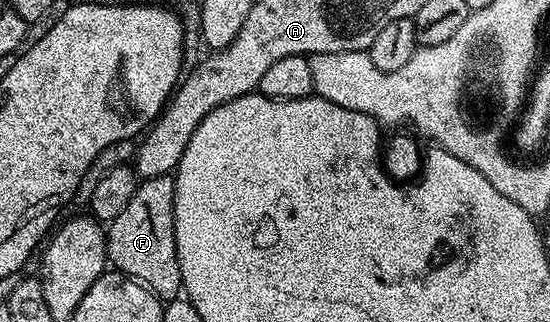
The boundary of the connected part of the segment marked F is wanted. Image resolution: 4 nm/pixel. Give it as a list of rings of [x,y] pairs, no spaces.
[[[174,175],[158,176],[143,180],[136,187],[133,198],[129,198],[129,206],[117,214],[117,218],[110,221],[107,233],[107,258],[114,271],[121,272],[131,280],[143,285],[148,292],[154,292],[160,298],[175,298],[180,295],[183,287],[181,270],[177,262],[175,249],[175,215],[173,202],[175,201]]]

